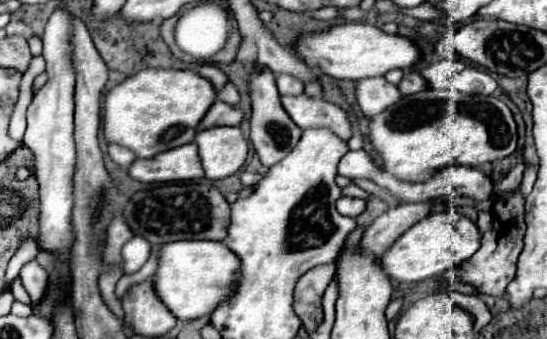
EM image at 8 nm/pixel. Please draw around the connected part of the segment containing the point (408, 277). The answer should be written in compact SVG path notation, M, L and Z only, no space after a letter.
M447 209L443 213L433 213L419 223L415 223L393 247L383 255L385 273L397 281L417 283L429 277L435 277L451 267L461 265L481 247L481 233L479 227L465 215L457 213L455 209Z

